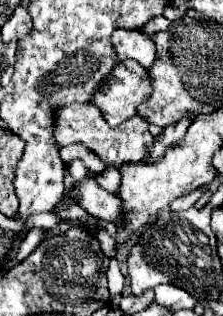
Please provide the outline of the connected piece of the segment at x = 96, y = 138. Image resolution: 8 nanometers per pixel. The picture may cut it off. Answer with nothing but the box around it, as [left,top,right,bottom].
[55,104,155,166]

